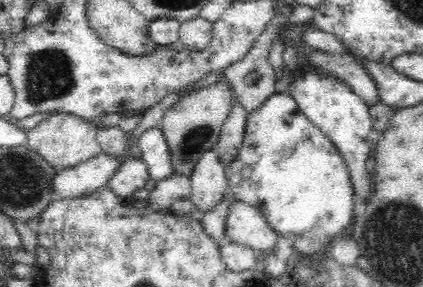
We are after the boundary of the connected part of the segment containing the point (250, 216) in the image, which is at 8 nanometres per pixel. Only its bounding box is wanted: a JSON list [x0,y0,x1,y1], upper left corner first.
[225,199,280,254]

